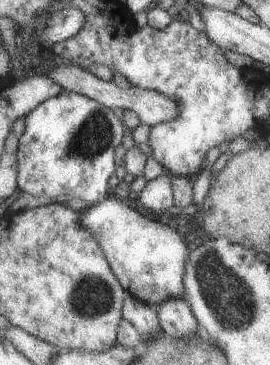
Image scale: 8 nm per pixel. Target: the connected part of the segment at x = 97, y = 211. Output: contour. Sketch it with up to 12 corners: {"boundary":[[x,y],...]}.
{"boundary":[[112,195],[84,209],[125,289],[162,333],[202,327],[183,298],[191,251],[174,224]]}

